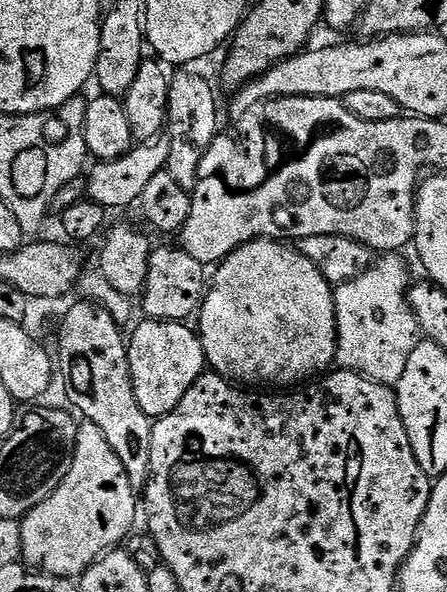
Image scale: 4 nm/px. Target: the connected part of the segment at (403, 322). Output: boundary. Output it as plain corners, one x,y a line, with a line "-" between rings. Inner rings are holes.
389,253
384,257
378,258
373,266
367,269
367,273
363,273
359,277
355,277
355,281
347,281
344,285
338,286
333,293
335,301
335,317
337,318
337,358
336,366
343,371
356,371
358,375
365,375
371,381
376,383
384,383
386,385
395,385
403,377
403,369
407,369
407,357
411,357
411,353
415,349
415,345
419,342
419,330
417,319
413,315
412,309
409,307
407,294
409,294
411,286
411,278
409,279
409,271
405,268
405,263
396,254

